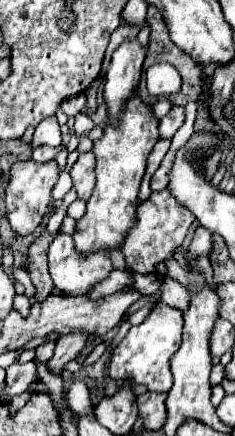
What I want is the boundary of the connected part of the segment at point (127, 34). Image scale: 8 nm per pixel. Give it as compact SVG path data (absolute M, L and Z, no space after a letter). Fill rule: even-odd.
M121 23L119 27L111 34L110 42L105 52L105 61L103 61L103 69L101 69L101 75L105 75L107 67L111 62L111 55L117 46L119 46L124 40L133 40L137 37L139 29L137 27L131 27L127 23Z

